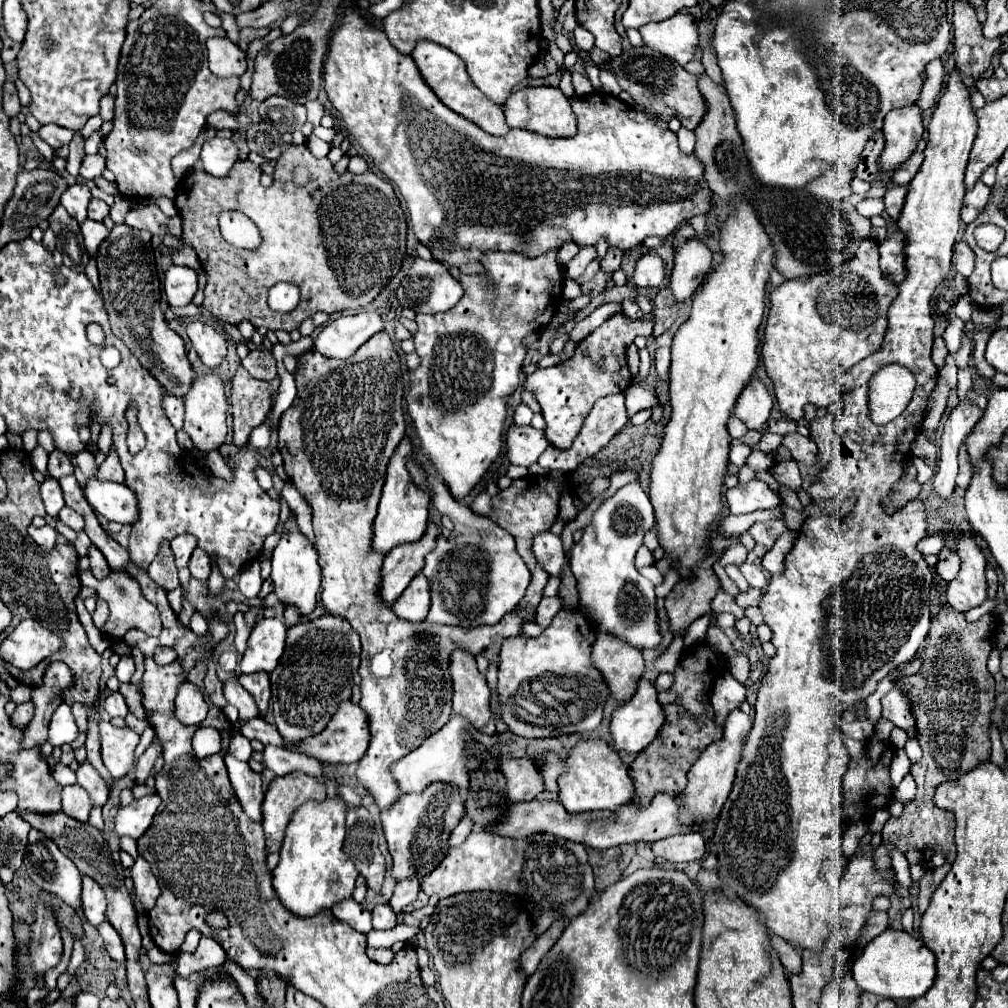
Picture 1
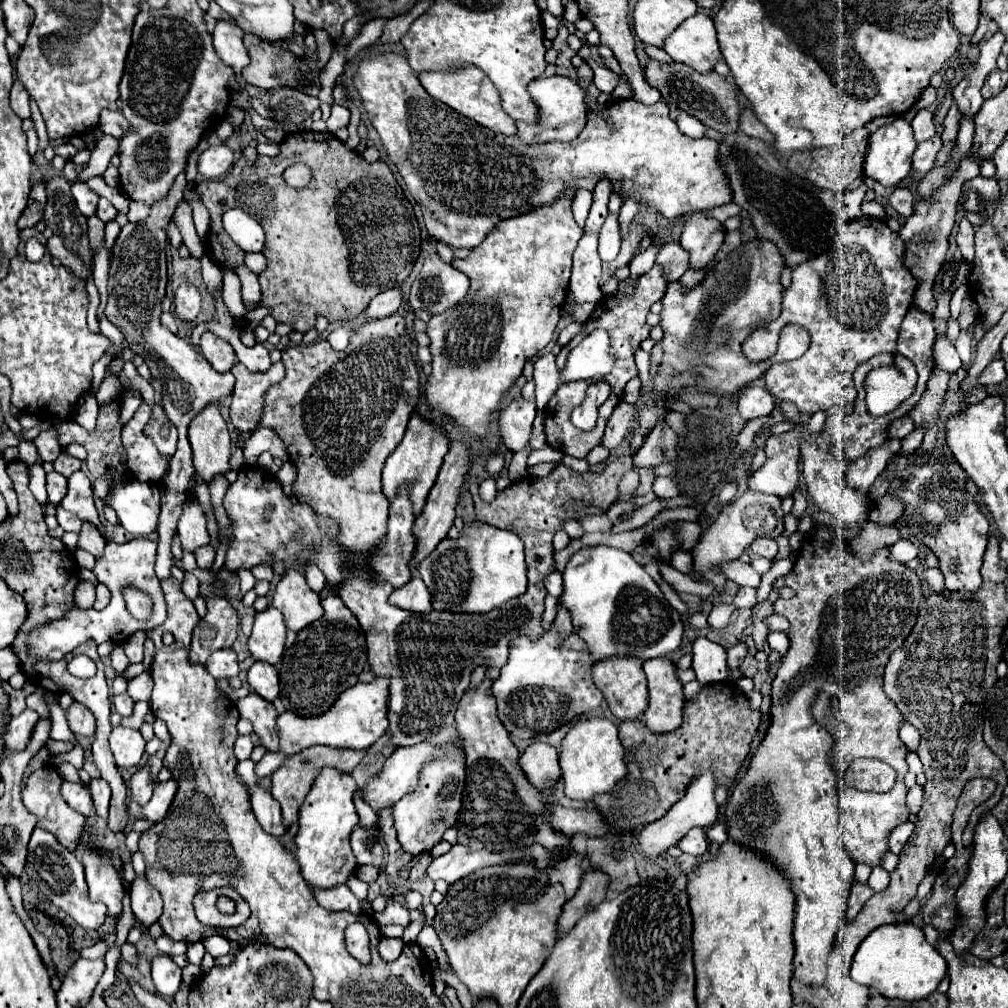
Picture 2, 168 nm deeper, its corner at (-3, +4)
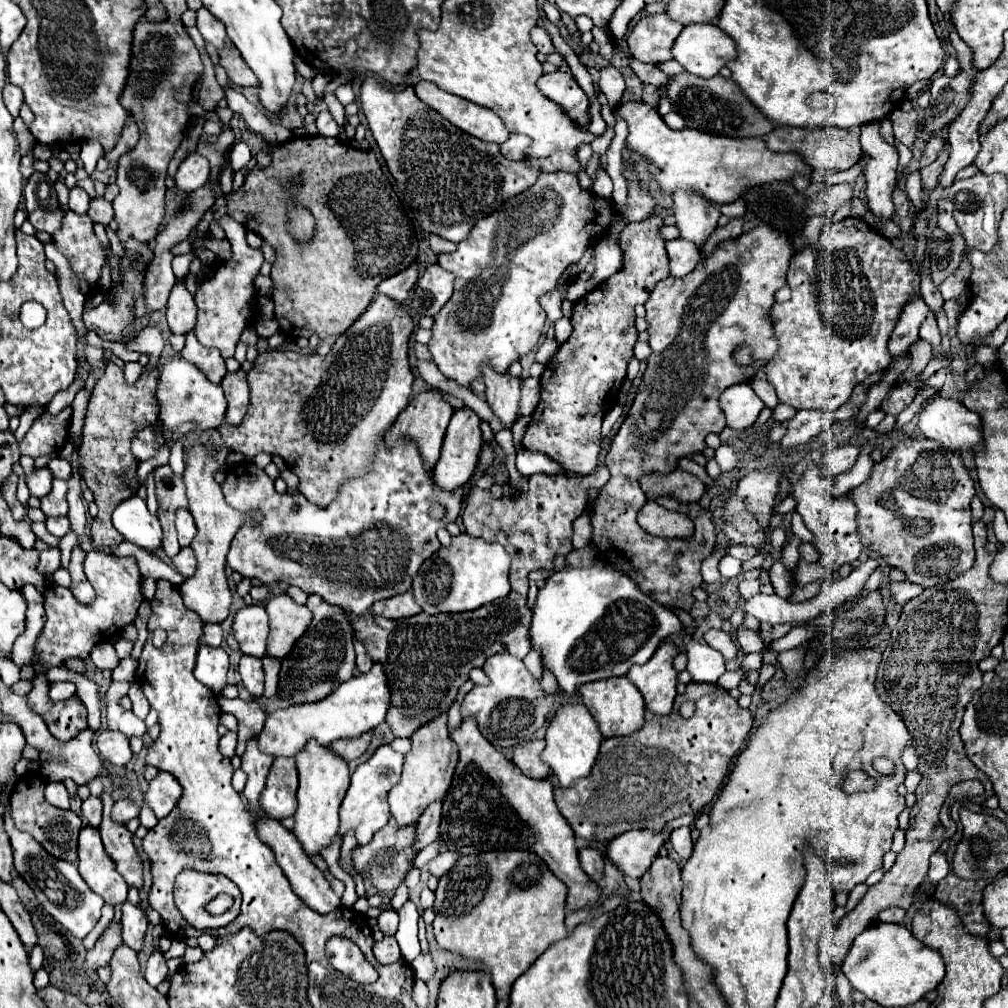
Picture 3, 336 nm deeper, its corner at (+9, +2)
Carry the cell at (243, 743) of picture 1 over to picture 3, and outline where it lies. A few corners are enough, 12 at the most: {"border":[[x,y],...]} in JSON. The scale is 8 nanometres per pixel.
{"border":[[228,733],[220,739],[222,755],[236,755],[236,733]]}

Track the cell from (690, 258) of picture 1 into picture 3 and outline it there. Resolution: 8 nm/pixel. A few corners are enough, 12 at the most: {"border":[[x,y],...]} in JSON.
{"border":[[684,189],[676,191],[680,237],[702,247],[716,229],[718,207]]}

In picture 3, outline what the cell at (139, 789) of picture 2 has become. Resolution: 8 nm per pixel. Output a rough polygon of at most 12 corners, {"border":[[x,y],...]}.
{"border":[[118,799],[112,817],[118,823],[138,817],[140,807],[132,799]]}

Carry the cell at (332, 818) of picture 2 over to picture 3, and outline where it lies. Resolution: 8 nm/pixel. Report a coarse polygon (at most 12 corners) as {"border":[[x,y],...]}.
{"border":[[308,741],[296,755],[294,835],[316,857],[338,835],[346,761]]}

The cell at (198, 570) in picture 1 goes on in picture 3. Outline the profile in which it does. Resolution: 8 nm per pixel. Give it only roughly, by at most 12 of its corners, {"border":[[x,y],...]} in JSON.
{"border":[[182,547],[172,563],[184,577],[196,571],[192,547]]}

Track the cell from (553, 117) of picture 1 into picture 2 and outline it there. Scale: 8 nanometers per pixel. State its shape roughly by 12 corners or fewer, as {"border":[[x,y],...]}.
{"border":[[570,77],[530,85],[536,125],[518,123],[526,145],[572,141],[586,125],[586,91]]}

